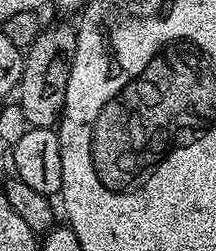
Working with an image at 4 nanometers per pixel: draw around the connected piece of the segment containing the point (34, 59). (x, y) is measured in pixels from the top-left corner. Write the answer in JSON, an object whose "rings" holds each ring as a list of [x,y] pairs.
{"rings":[[[52,24],[38,34],[38,38],[26,50],[24,69],[18,85],[18,103],[33,128],[56,128],[64,113],[66,86],[70,82],[70,70],[76,53],[76,28],[68,24]]]}

